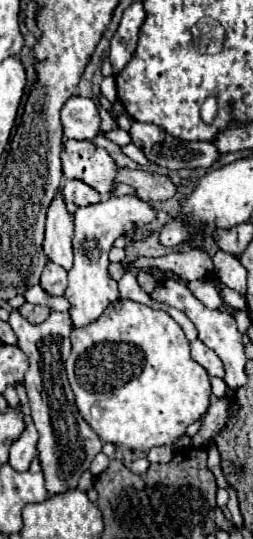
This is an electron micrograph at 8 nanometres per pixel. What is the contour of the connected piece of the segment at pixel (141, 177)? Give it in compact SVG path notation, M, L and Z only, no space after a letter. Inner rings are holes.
M119 167L115 183L125 183L135 191L135 197L147 203L159 203L175 195L175 185L169 177L161 173L151 173L143 169Z

